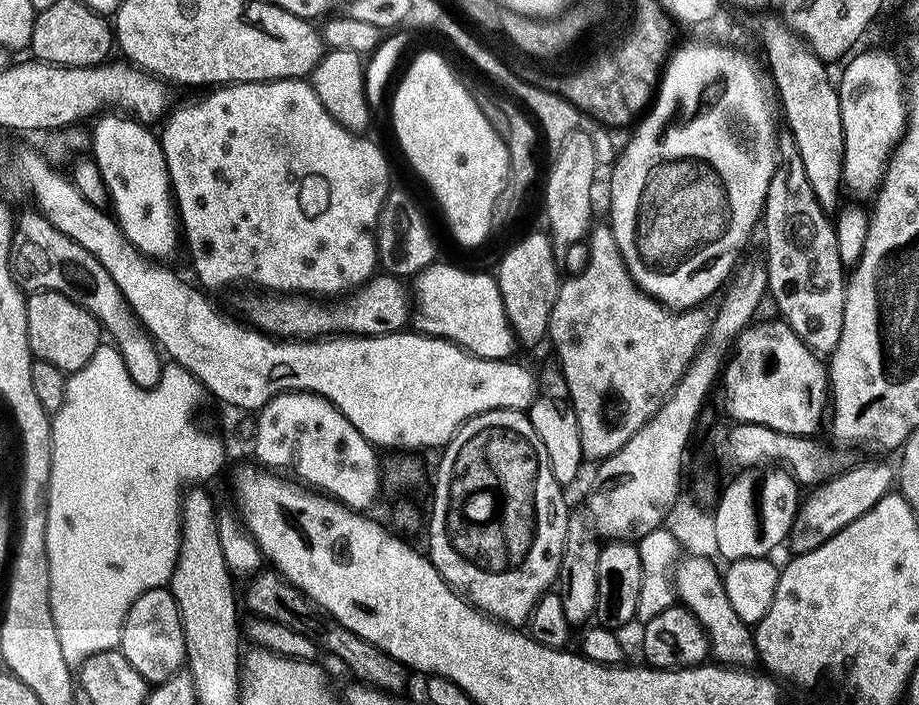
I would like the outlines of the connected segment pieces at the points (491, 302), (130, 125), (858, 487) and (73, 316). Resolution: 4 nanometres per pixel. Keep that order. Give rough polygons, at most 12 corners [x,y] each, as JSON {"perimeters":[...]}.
{"perimeters":[[[419,273],[427,335],[507,360],[518,337],[495,275]],[[96,122],[90,156],[135,248],[165,259],[178,213],[157,133]],[[856,464],[803,497],[786,537],[801,556],[866,514],[893,465]],[[52,291],[27,297],[33,355],[66,374],[99,348],[85,305]]]}

